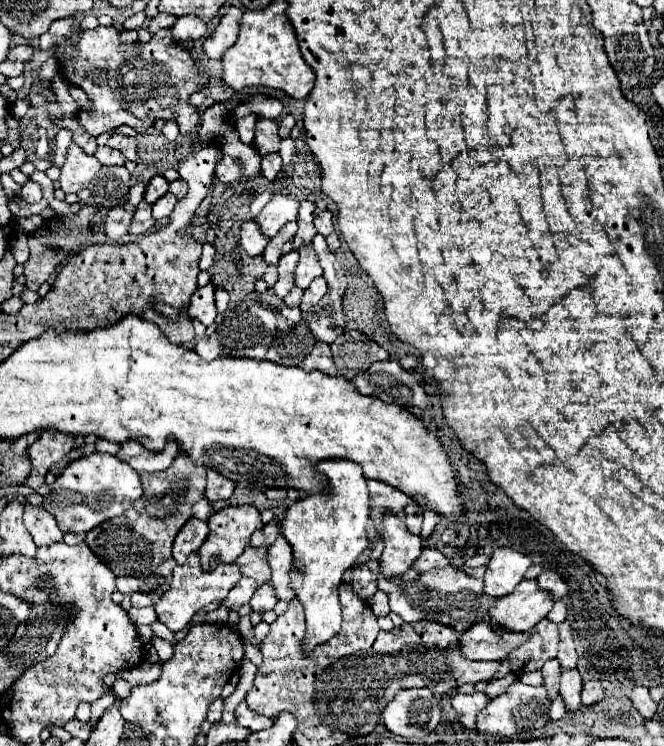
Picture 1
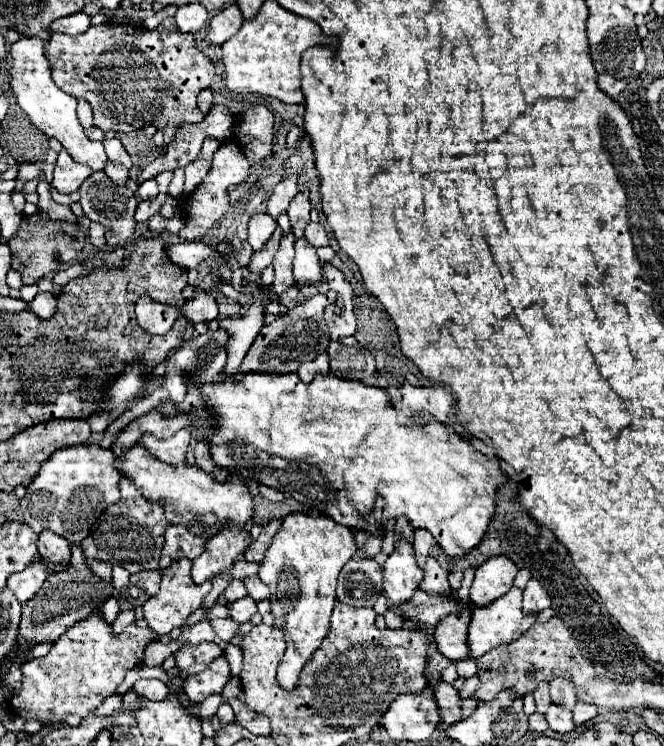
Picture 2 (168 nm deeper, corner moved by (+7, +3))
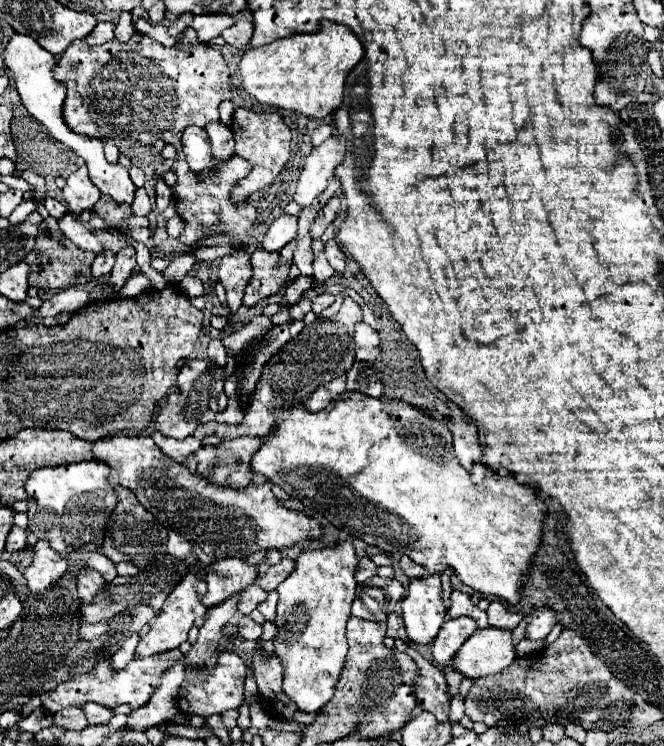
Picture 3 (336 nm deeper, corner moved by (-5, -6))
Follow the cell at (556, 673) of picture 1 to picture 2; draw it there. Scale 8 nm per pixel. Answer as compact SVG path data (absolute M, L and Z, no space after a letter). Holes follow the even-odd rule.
M540 683L540 687L534 691L534 699L536 699L536 711L546 715L546 709L550 705L550 693L548 693L548 683Z

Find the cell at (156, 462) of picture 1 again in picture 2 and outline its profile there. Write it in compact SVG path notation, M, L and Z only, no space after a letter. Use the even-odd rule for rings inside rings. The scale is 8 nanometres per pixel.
M182 429L170 439L156 439L154 435L144 435L138 443L144 445L156 459L170 463L170 465L178 465L186 459L190 439L192 439L190 429Z

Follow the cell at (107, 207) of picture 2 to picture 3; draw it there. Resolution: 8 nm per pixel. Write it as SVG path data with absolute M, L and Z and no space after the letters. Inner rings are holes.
M124 246L116 254L116 264L112 268L112 278L108 282L118 286L118 288L122 288L126 284L126 278L130 276L130 272L134 268L136 268L136 250L132 246Z

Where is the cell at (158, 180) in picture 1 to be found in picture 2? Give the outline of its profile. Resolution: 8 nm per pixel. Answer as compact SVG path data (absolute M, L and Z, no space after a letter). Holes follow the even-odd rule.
M148 179L148 181L144 181L144 183L138 187L138 197L140 197L142 201L152 199L154 195L158 195L158 185L156 185L154 179Z

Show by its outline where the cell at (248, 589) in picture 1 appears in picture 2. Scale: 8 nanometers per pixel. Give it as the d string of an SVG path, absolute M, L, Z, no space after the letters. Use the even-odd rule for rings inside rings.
M232 581L232 583L226 587L226 591L224 591L224 599L226 599L228 603L232 603L232 601L236 601L236 599L240 599L240 597L246 597L246 587L244 587L242 581Z

